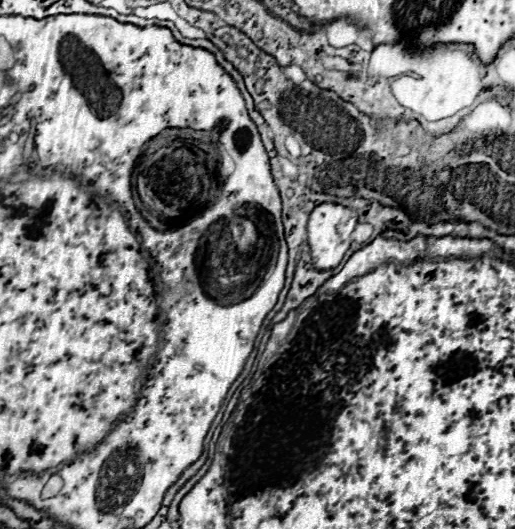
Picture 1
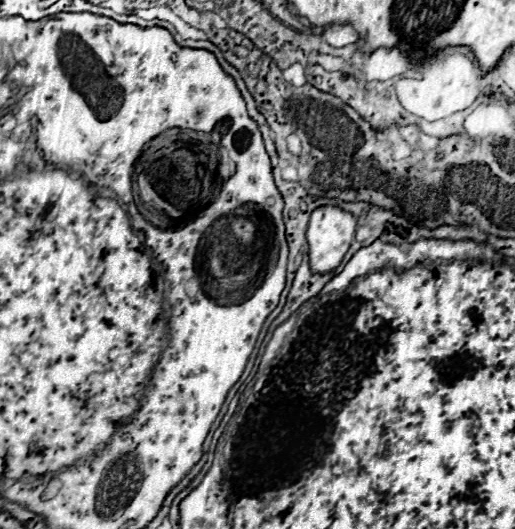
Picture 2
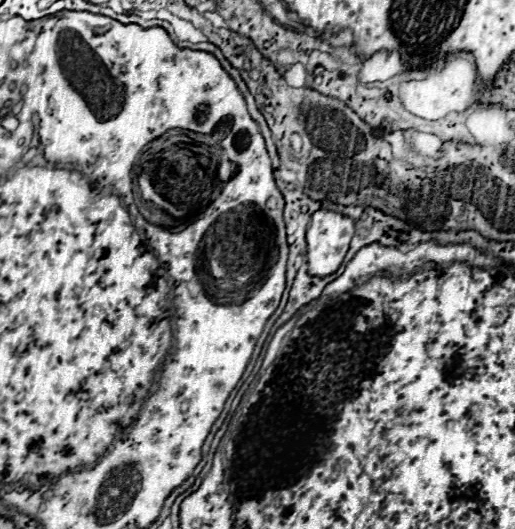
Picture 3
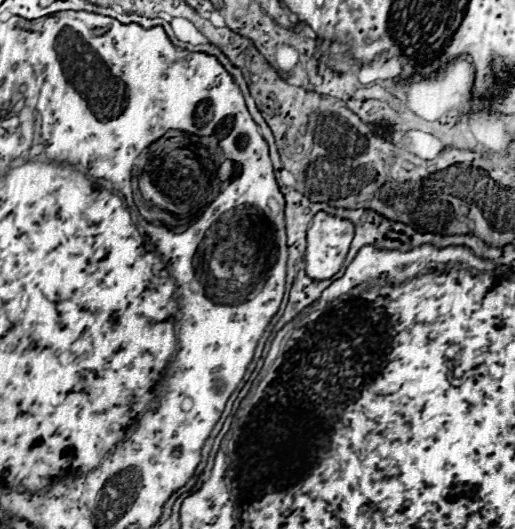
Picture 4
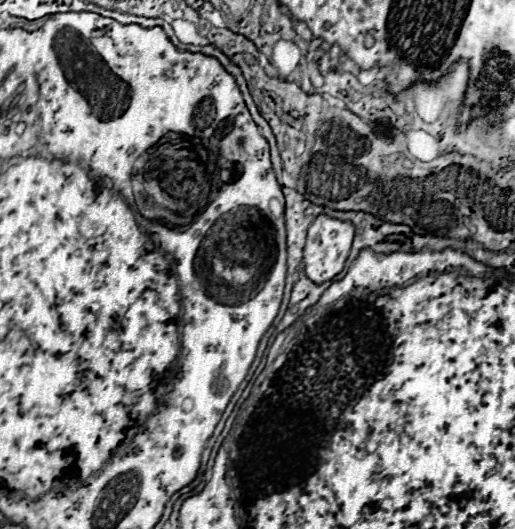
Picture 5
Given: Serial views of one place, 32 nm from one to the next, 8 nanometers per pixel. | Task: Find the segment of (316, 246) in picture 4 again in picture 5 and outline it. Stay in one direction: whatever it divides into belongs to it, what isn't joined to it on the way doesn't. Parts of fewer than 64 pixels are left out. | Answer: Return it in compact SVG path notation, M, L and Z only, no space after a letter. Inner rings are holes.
M320 214L308 230L304 246L304 274L322 284L342 272L354 238L354 226Z

